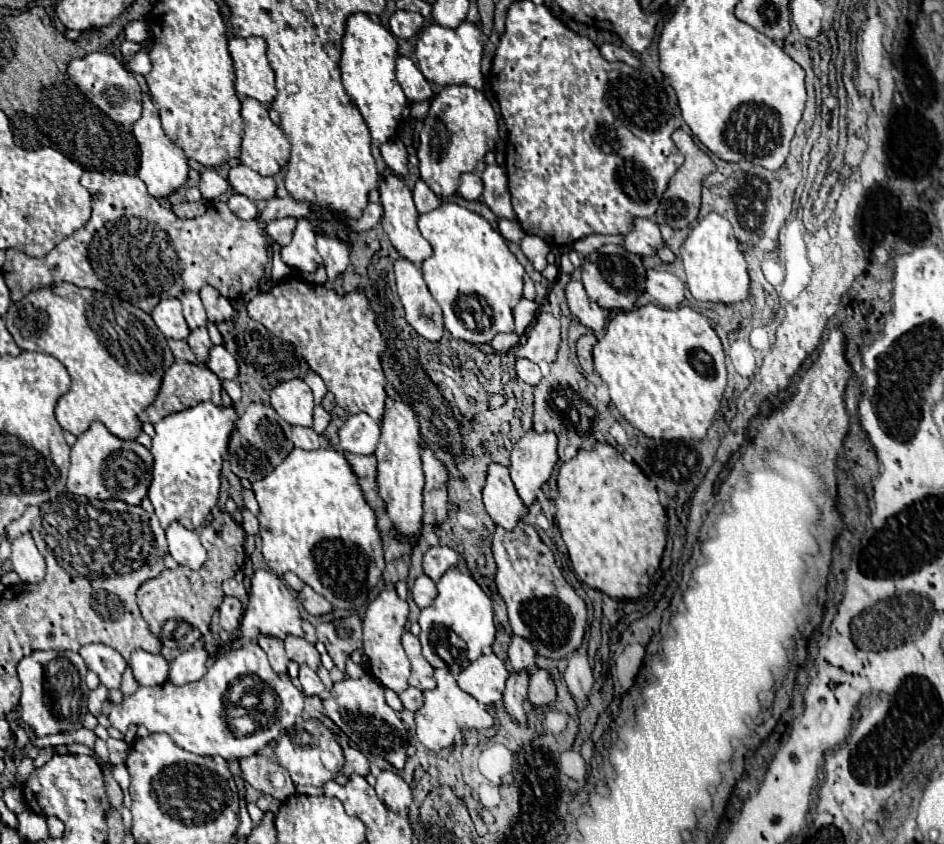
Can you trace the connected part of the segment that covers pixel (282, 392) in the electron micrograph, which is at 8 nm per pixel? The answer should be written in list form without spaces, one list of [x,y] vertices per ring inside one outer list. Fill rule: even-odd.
[[[296,377],[290,381],[280,381],[270,391],[270,405],[290,425],[312,427],[314,397],[312,397],[310,387],[302,379]]]

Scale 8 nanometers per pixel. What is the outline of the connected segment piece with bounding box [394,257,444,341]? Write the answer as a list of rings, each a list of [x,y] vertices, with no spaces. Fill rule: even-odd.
[[[400,257],[394,263],[394,273],[398,295],[406,309],[406,321],[428,341],[440,341],[444,333],[442,311],[432,299],[426,281],[422,279],[420,267]]]

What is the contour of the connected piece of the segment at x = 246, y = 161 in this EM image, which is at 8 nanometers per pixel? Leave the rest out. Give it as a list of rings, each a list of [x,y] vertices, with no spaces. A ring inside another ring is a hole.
[[[242,99],[240,115],[244,119],[244,137],[242,137],[238,161],[260,175],[276,175],[288,163],[290,157],[290,143],[284,137],[284,131],[272,123],[268,115],[268,107],[258,103],[256,99]]]

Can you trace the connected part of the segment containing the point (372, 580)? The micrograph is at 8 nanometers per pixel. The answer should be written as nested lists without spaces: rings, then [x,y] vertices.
[[[320,447],[314,451],[292,449],[290,455],[272,473],[252,483],[252,491],[260,505],[258,521],[262,555],[268,567],[278,575],[284,575],[286,571],[296,573],[306,585],[324,595],[338,609],[356,611],[364,607],[378,579],[382,577],[384,557],[376,527],[376,515],[364,501],[358,479],[342,453],[334,451],[332,447]]]

